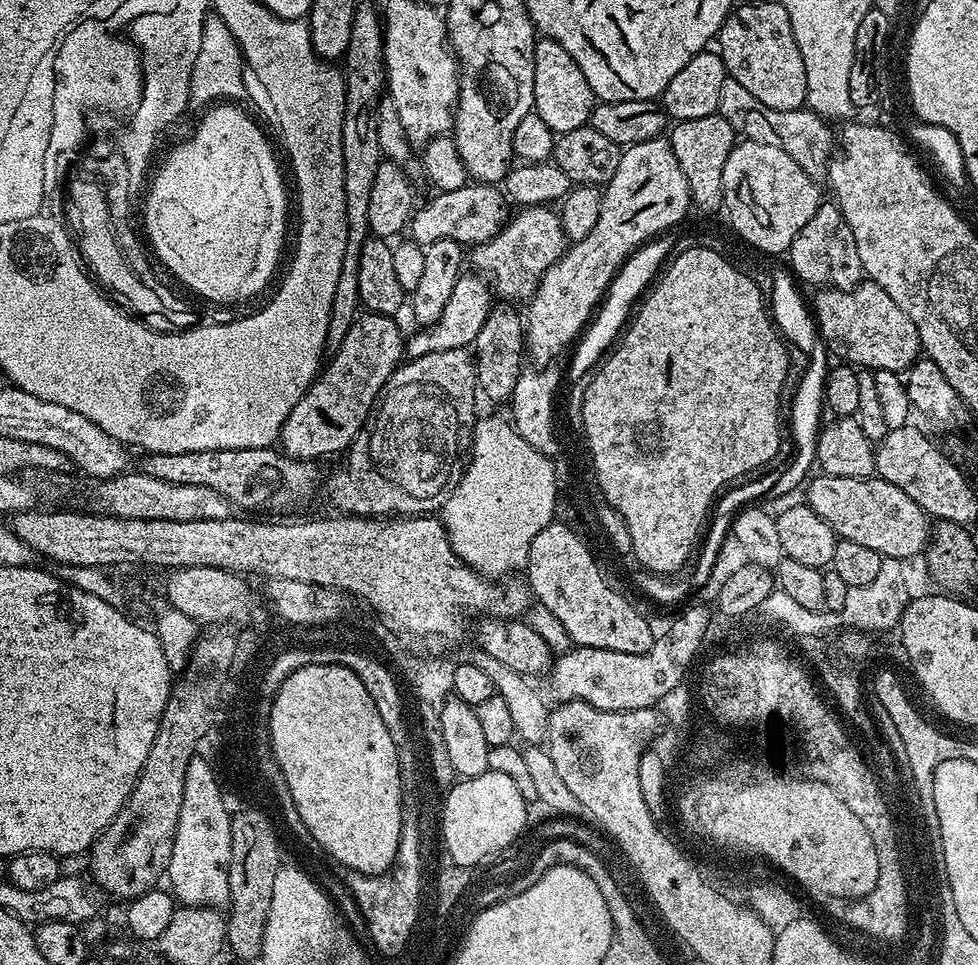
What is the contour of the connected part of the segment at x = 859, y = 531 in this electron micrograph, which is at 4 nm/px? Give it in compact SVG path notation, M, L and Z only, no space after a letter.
M823 474L813 475L811 484L807 503L836 531L839 539L858 542L870 550L878 550L880 556L903 562L908 562L911 556L919 557L928 547L930 517L914 498L902 494L898 486L890 486L890 482L879 478L842 478Z

